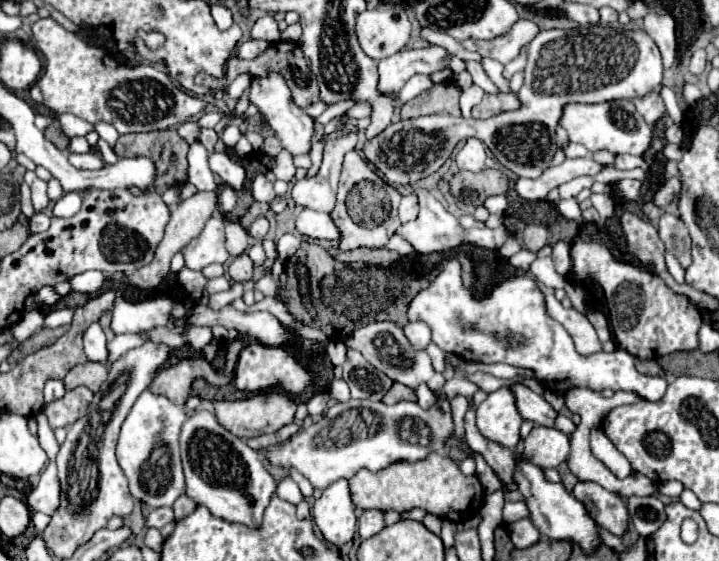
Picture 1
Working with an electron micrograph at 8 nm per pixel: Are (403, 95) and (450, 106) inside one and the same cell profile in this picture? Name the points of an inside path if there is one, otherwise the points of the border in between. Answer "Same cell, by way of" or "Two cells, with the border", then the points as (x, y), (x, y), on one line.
Two cells, with the border (400, 104), (409, 102), (410, 100), (413, 100), (416, 96), (419, 96), (424, 92), (430, 91), (435, 86), (435, 83)

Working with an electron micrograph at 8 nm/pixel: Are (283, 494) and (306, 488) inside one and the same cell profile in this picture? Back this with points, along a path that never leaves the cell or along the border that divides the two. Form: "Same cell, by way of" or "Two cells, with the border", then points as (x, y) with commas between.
Two cells, with the border (287, 475), (294, 480), (305, 497)

